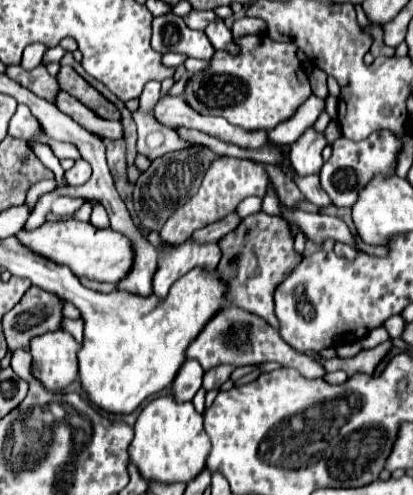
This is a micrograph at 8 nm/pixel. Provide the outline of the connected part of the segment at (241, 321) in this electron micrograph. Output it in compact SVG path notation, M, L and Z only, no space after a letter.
M225 307L225 309L217 311L211 317L211 321L207 321L203 331L195 337L195 341L187 347L187 359L197 359L201 363L203 371L209 371L217 365L245 367L245 365L275 361L283 367L297 369L307 379L323 375L323 367L317 361L313 361L307 355L295 353L267 321L263 321L261 317L257 317L249 311L243 311L239 307Z

